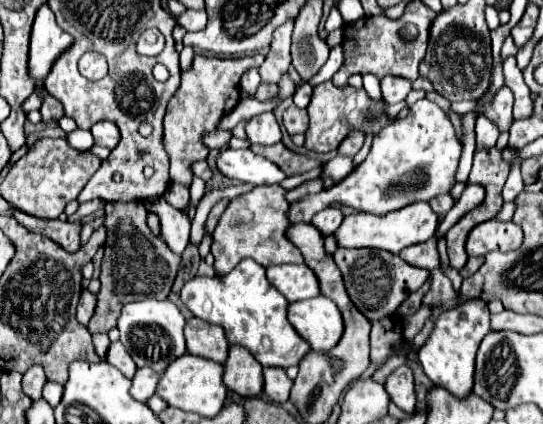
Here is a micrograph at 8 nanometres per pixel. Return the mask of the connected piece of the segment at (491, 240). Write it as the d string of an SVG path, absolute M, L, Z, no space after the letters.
M488 220L474 226L466 240L466 252L470 256L486 256L492 250L508 252L516 250L524 240L524 232L514 222Z

